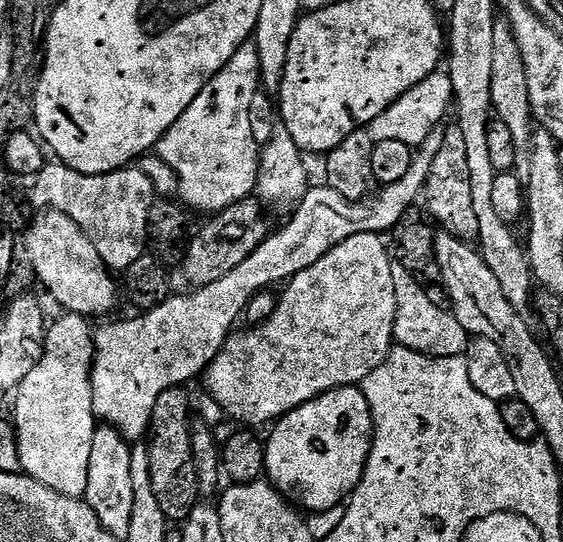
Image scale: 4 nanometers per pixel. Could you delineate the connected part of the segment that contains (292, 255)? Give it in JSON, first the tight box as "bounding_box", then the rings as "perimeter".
{"bounding_box":[92,122,444,442],"perimeter":[[[283,122],[273,125],[270,140],[260,149],[260,169],[256,179],[256,192],[265,205],[277,204],[284,212],[290,211],[301,199],[296,213],[292,216],[292,221],[282,225],[277,232],[275,229],[268,235],[262,242],[262,246],[258,246],[258,250],[254,250],[254,254],[250,254],[246,262],[230,270],[226,278],[218,278],[218,282],[210,282],[210,286],[195,289],[191,293],[193,296],[173,294],[168,297],[165,304],[147,309],[137,320],[120,320],[117,324],[108,324],[105,328],[95,329],[96,356],[92,359],[92,397],[97,421],[112,425],[129,442],[143,441],[148,435],[148,423],[152,417],[154,402],[158,402],[158,394],[171,388],[187,385],[187,380],[194,379],[199,372],[201,375],[212,365],[214,358],[237,327],[236,319],[239,316],[241,319],[245,315],[248,304],[256,297],[256,293],[276,286],[272,284],[283,285],[302,270],[314,266],[318,258],[330,254],[330,250],[346,242],[346,238],[354,238],[358,234],[367,232],[391,233],[392,227],[399,222],[402,214],[406,214],[409,208],[421,199],[426,182],[430,178],[430,166],[434,166],[434,158],[438,155],[438,150],[442,150],[443,137],[444,132],[437,130],[426,138],[426,142],[418,145],[412,153],[410,174],[406,174],[406,178],[401,178],[399,182],[383,185],[379,189],[380,197],[378,197],[378,192],[375,198],[347,200],[342,198],[342,194],[338,194],[338,190],[327,186],[312,188],[308,192],[308,168],[304,165],[305,153],[301,152],[294,138],[290,138],[290,130],[286,130]]]}

